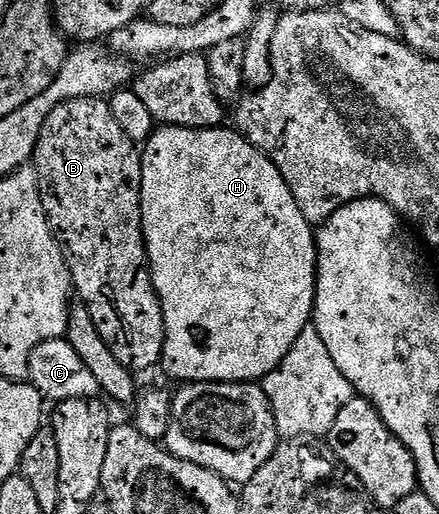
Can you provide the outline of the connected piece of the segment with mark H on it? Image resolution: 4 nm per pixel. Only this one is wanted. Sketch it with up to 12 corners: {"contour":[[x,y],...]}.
{"contour":[[231,127],[153,131],[163,367],[263,381],[316,311],[316,232]]}

